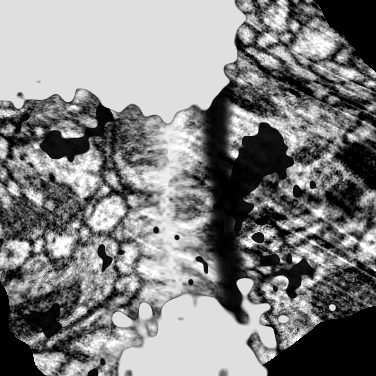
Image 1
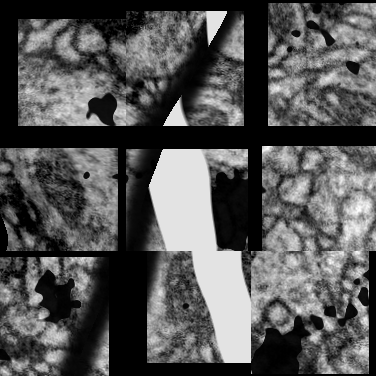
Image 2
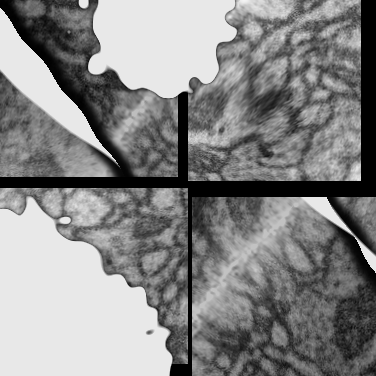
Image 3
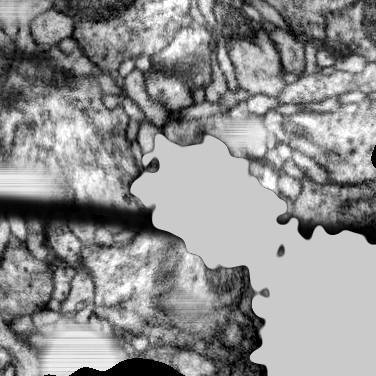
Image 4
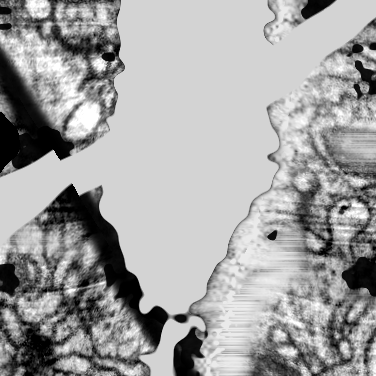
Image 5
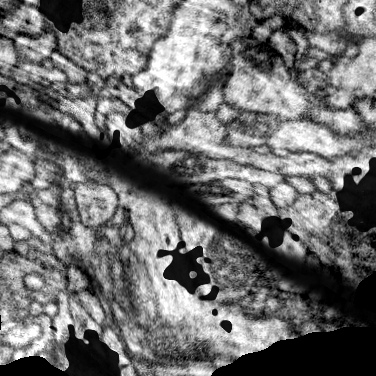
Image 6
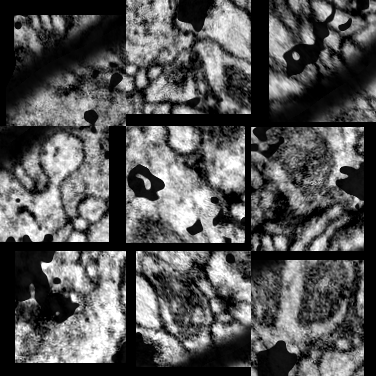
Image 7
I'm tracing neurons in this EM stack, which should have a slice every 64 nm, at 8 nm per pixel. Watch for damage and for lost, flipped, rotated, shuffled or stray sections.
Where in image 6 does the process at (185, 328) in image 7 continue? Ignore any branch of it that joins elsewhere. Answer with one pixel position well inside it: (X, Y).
(285, 45)

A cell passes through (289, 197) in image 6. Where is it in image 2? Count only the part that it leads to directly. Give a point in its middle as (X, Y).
(298, 191)

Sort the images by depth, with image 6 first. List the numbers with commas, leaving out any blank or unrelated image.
6, 1, 4, 3, 2, 5, 7

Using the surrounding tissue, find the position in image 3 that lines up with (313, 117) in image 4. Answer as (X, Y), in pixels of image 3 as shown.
(347, 35)

